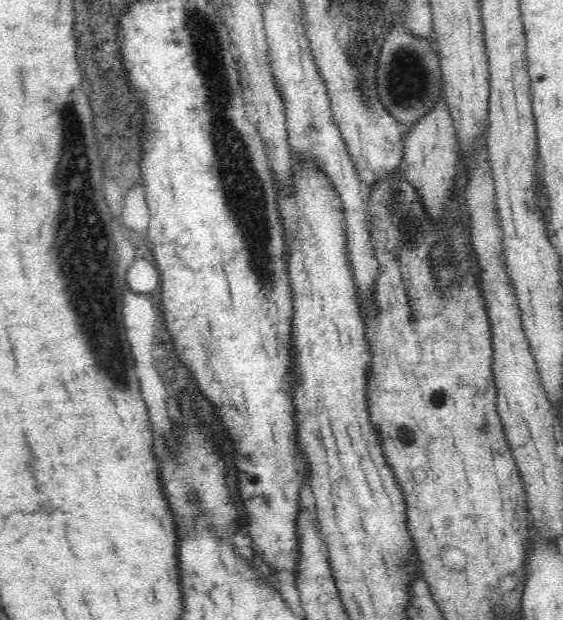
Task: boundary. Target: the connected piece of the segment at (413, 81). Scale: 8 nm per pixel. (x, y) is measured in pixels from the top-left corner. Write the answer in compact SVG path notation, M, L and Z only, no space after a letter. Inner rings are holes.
M397 18L382 45L380 63L376 69L377 97L380 97L384 107L390 111L399 122L402 131L406 133L406 129L410 129L416 123L416 119L420 119L434 107L440 90L442 90L442 73L439 54L434 44L404 31Z

